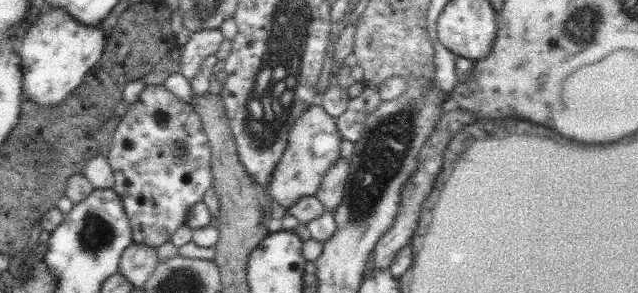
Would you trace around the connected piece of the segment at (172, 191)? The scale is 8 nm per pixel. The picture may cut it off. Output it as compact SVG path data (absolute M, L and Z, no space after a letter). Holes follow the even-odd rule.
M146 85L145 89L139 94L137 101L132 105L128 105L125 116L119 121L119 124L117 124L115 129L113 143L109 155L107 156L107 160L109 160L111 168L113 168L115 179L113 189L119 196L121 196L121 199L123 200L123 208L125 208L125 212L127 212L127 216L129 216L133 242L157 248L160 245L163 245L163 243L170 241L171 235L173 235L181 225L186 224L189 211L191 211L199 201L204 200L205 193L214 186L214 178L211 170L211 150L207 134L203 129L201 117L194 111L191 104L181 101L181 99L179 99L175 93L169 91L165 85ZM173 144L179 146L179 148L185 146L185 151L183 151L181 157L175 157L175 155L173 155Z

